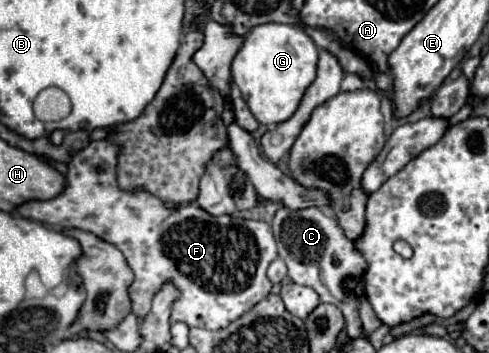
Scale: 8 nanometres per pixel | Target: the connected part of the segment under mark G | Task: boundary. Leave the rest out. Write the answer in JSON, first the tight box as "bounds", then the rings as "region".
{"bounds":[231,23,317,125],"region":[[[265,23],[265,25],[253,27],[245,35],[245,41],[231,65],[231,81],[239,87],[245,103],[249,105],[251,113],[261,125],[277,125],[287,121],[297,111],[297,105],[305,89],[315,79],[315,69],[317,69],[317,45],[301,27],[285,25],[285,23]]]}

